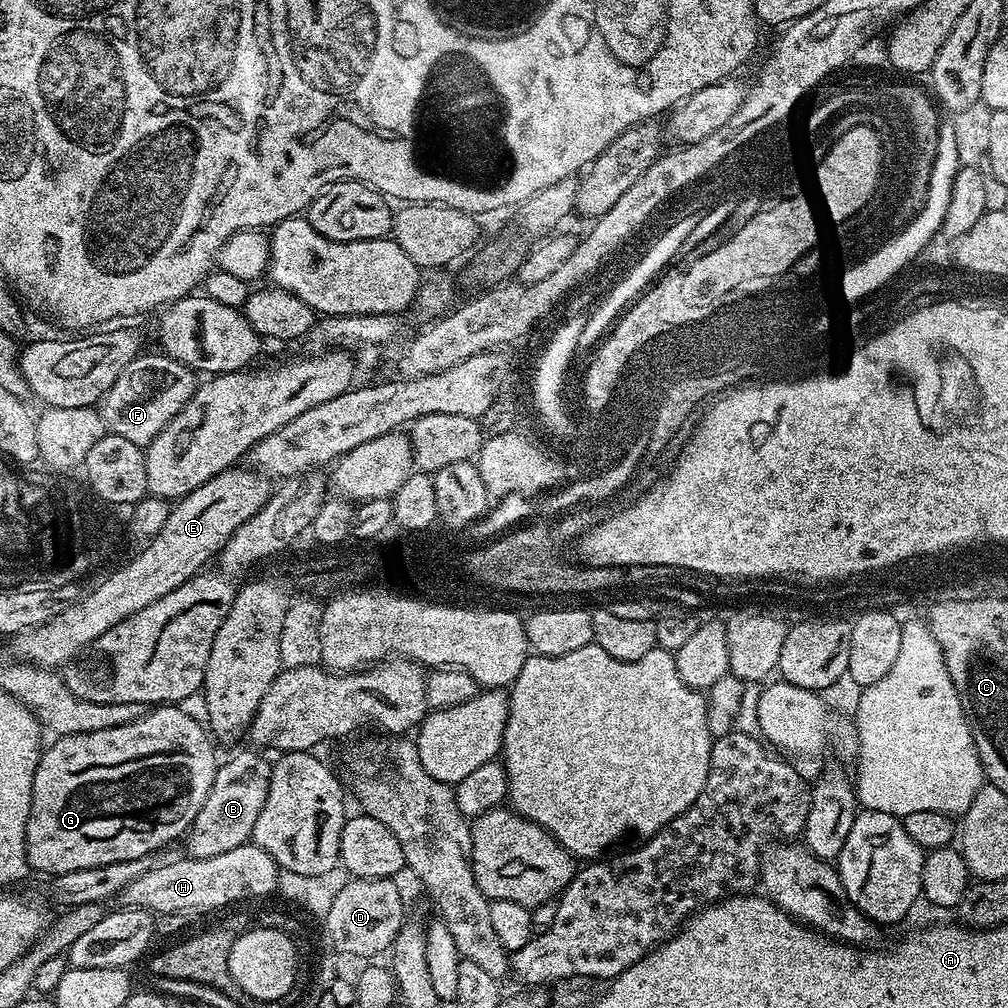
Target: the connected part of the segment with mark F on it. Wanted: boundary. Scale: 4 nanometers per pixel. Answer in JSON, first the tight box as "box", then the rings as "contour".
{"box":[98,354,197,446],"contour":[[[141,354],[124,367],[122,374],[118,374],[118,382],[114,382],[100,399],[98,411],[111,435],[147,446],[188,405],[197,387],[197,373],[173,356]]]}

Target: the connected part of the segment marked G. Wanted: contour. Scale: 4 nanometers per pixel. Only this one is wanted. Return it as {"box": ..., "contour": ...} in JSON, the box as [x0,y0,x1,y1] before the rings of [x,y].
{"box":[25,702,218,876],"contour":[[[168,702],[163,706],[153,707],[145,711],[134,722],[126,722],[124,726],[110,726],[110,730],[94,730],[90,734],[70,734],[53,739],[53,744],[43,749],[40,760],[33,776],[33,796],[30,802],[29,818],[26,822],[25,848],[28,851],[28,862],[33,869],[47,874],[61,876],[74,870],[106,866],[114,862],[130,862],[130,858],[142,858],[159,853],[159,848],[167,846],[171,840],[176,840],[185,835],[195,820],[195,816],[202,809],[207,794],[210,793],[211,784],[214,782],[218,759],[212,749],[213,737],[203,723],[200,724],[188,712],[183,712],[183,707]]]}

